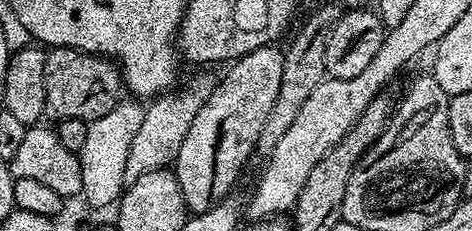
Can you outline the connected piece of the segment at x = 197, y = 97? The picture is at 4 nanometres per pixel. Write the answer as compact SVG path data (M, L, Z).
M202 71L199 77L194 77L186 86L167 91L151 100L142 115L141 125L132 139L131 150L125 163L127 182L135 181L148 171L165 169L173 166L180 146L184 144L184 135L188 135L188 127L192 127L192 119L206 105L208 95L212 95L216 81Z

